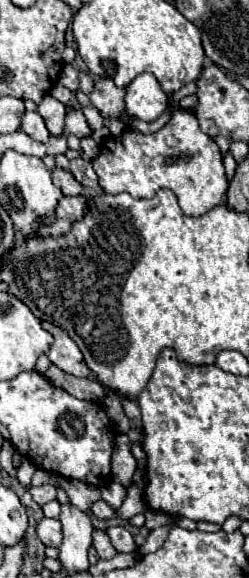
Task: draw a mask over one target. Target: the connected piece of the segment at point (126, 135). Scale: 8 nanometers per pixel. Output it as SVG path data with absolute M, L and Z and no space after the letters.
M179 109L171 121L157 133L143 135L137 129L125 129L119 137L111 137L101 145L101 153L93 159L99 185L107 193L131 193L133 197L153 197L159 189L171 189L185 215L205 215L215 205L223 203L227 193L227 175L223 155L217 143L201 131L197 117L191 111Z

